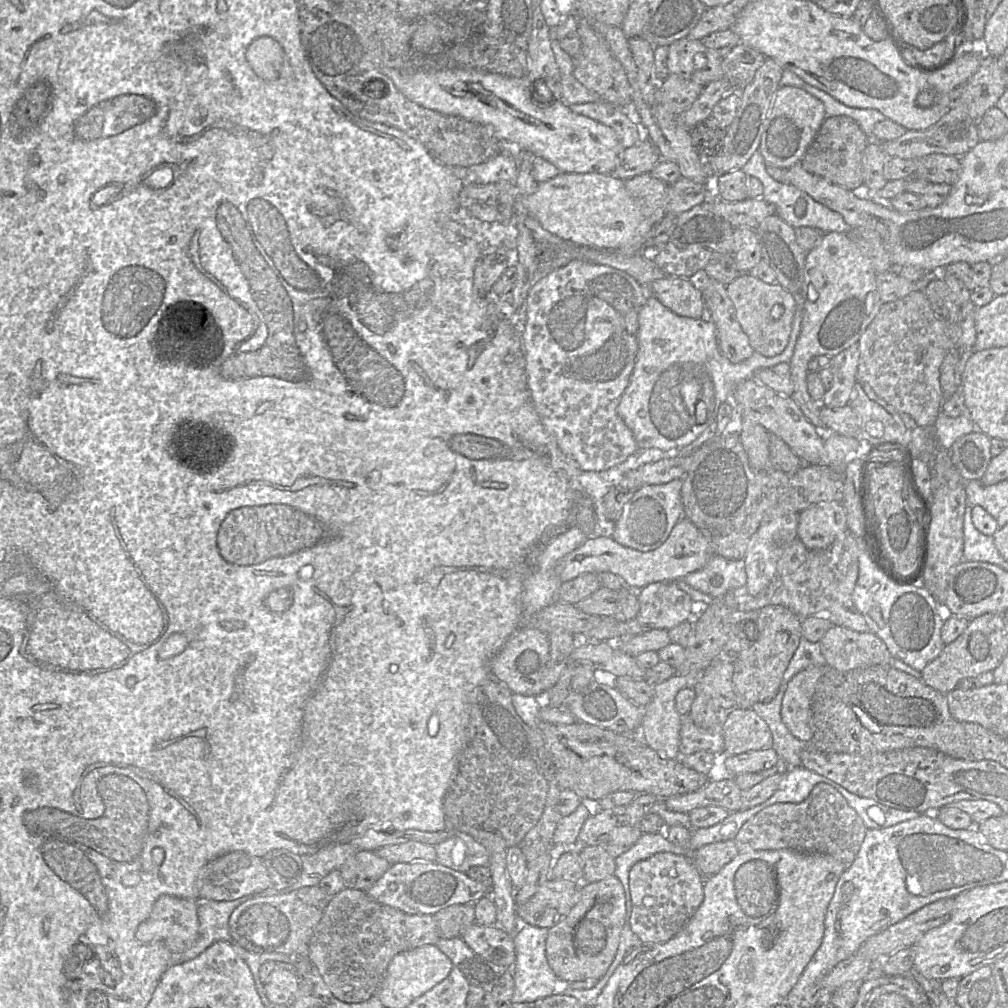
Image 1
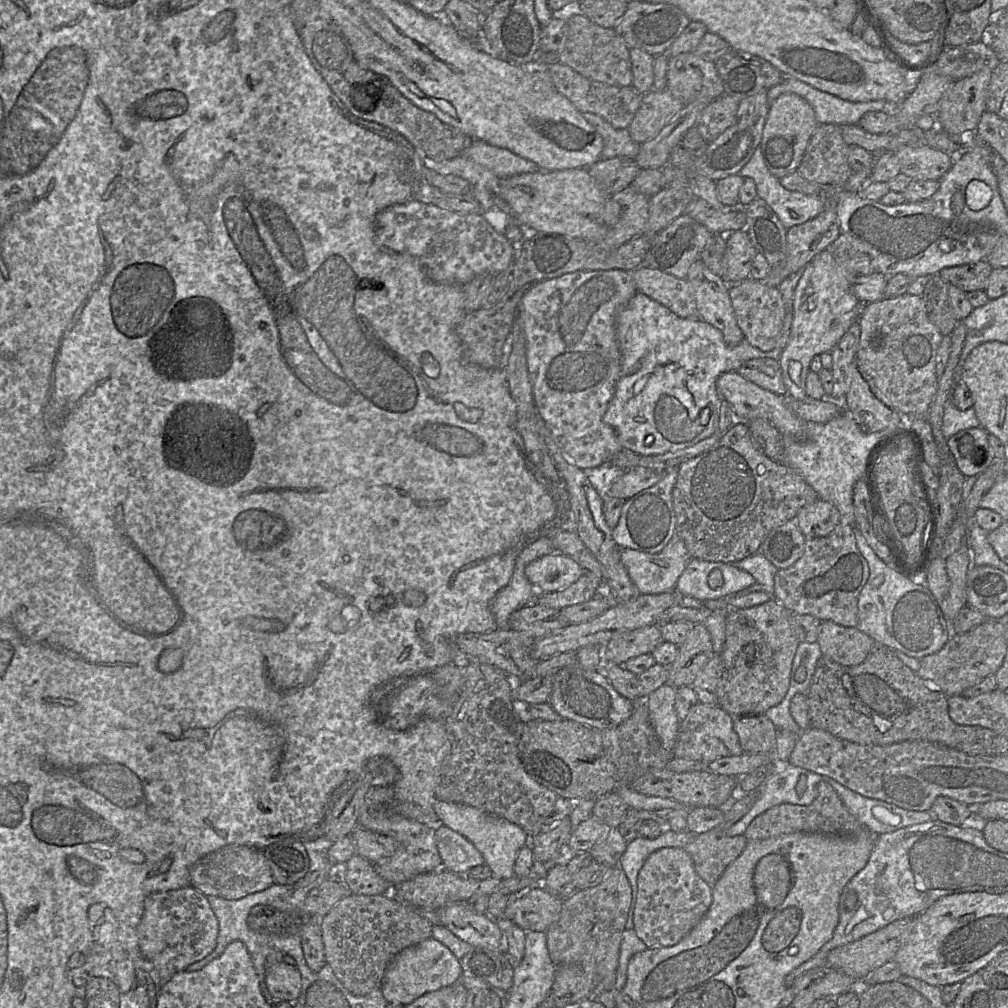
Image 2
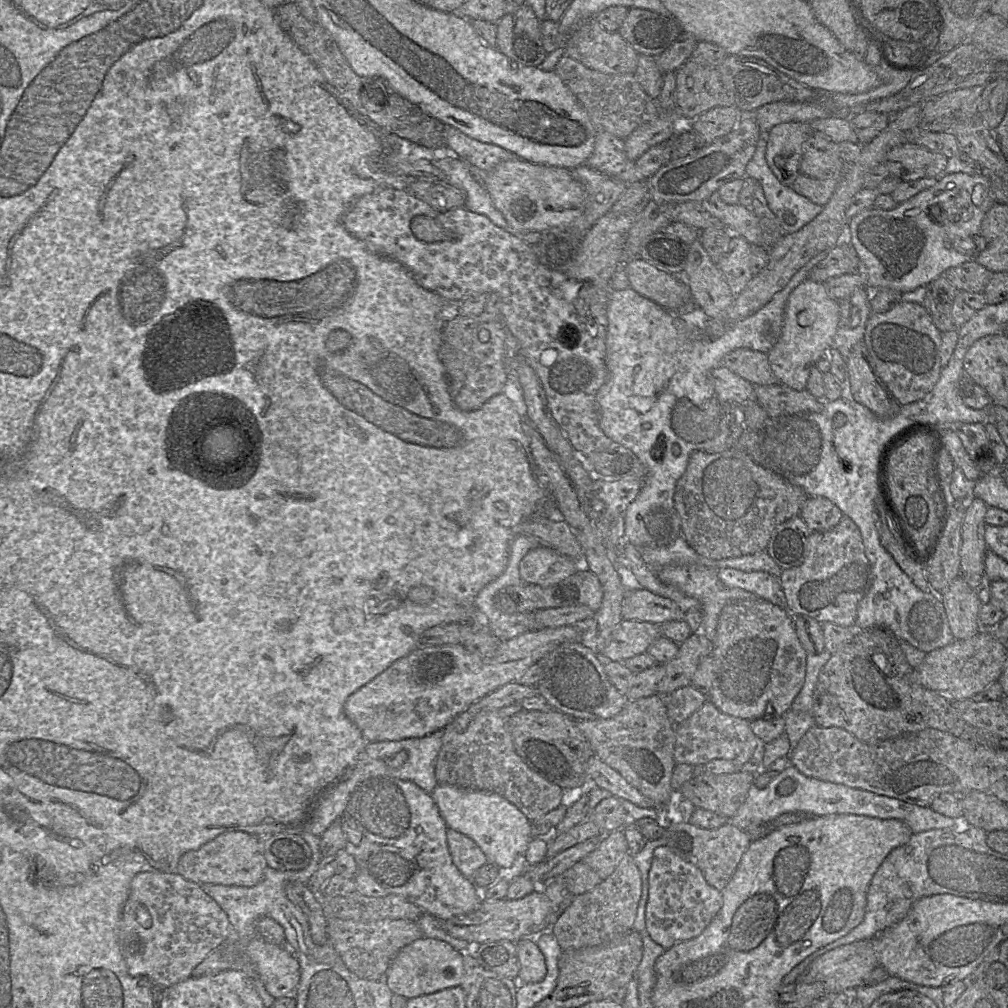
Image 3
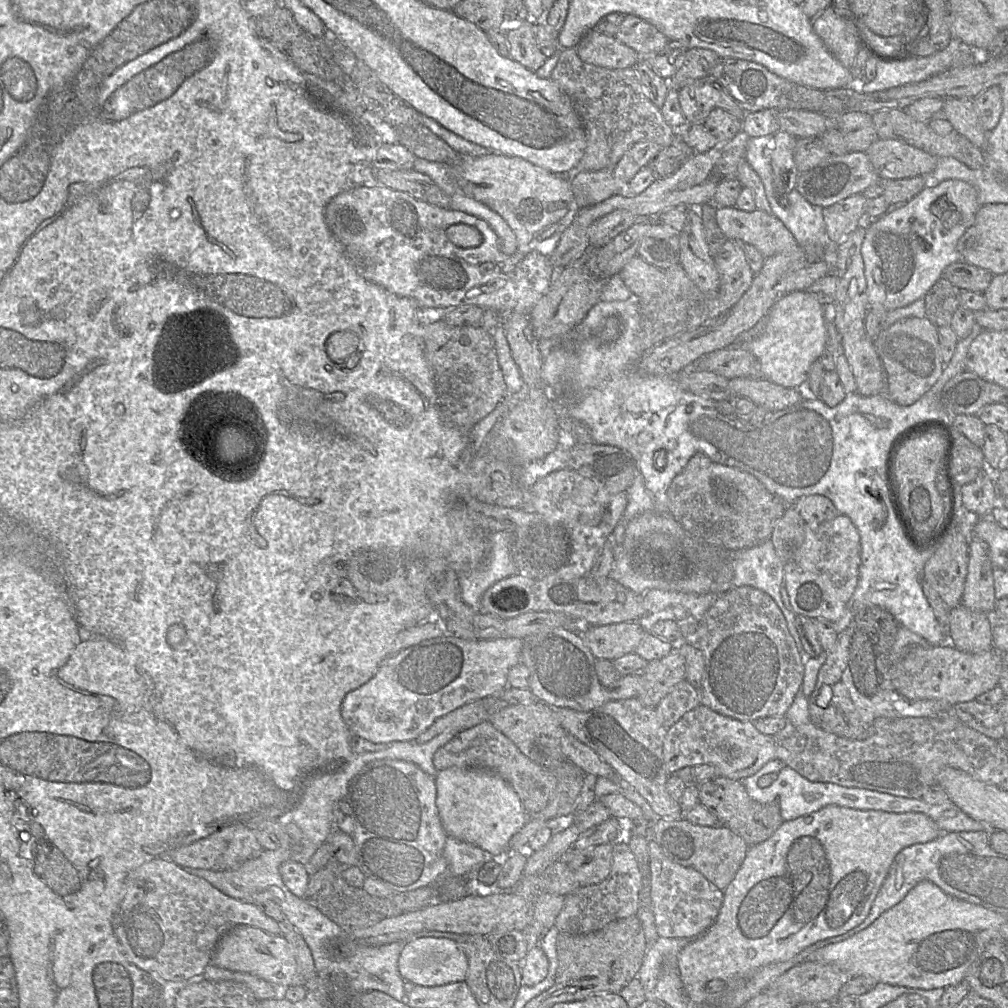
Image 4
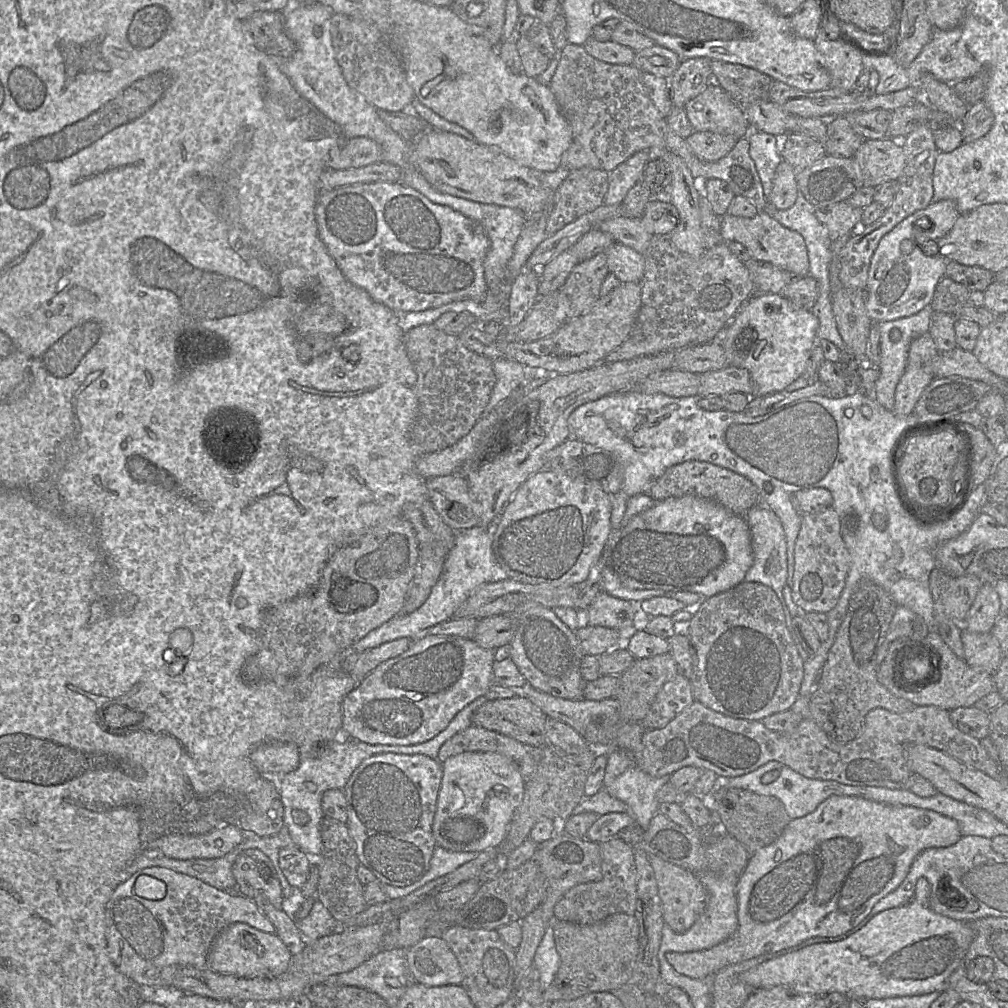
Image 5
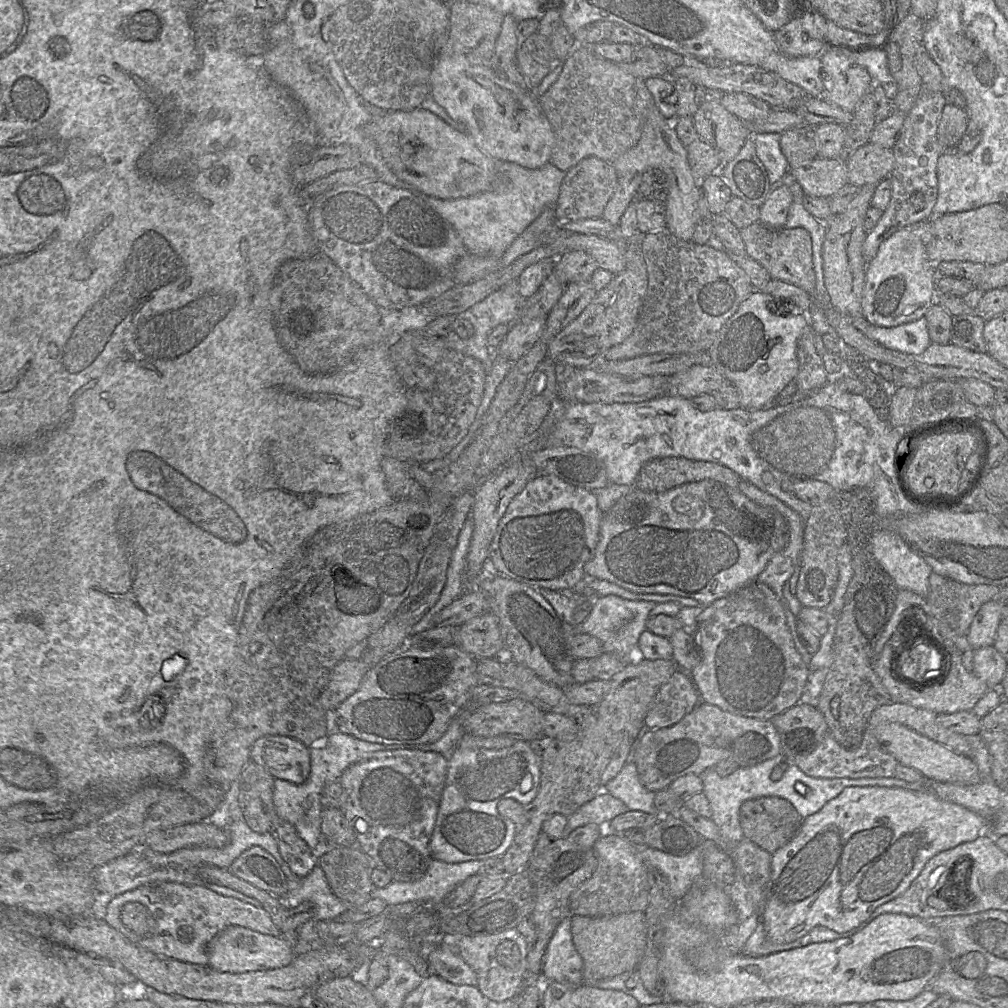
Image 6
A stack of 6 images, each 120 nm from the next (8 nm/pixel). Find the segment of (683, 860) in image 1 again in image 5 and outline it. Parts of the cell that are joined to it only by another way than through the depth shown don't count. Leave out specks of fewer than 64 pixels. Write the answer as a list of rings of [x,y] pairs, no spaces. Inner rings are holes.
[[[648,853],[648,860],[655,873],[665,925],[676,933],[686,932],[706,909],[707,891],[704,885],[697,874],[667,862],[653,853]]]

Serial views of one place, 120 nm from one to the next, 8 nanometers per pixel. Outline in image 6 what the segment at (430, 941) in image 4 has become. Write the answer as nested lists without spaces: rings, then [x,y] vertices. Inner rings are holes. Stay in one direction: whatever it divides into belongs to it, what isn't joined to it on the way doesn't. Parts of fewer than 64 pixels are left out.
[[[438,944],[426,959],[430,972],[454,984],[477,985],[474,970],[448,948]]]

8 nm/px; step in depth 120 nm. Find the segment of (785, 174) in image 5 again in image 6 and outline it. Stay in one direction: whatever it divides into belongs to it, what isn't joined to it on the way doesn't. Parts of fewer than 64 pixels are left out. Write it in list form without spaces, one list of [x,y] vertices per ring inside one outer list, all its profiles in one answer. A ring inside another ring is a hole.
[[[780,184],[768,195],[764,204],[760,207],[759,221],[771,228],[783,228],[787,214],[792,203],[790,189]]]

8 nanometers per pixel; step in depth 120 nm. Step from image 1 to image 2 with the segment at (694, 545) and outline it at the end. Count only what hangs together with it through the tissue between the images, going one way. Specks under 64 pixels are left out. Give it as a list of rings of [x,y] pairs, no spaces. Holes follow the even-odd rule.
[[[677,534],[658,553],[625,548],[621,550],[620,557],[634,584],[635,593],[639,594],[659,594],[674,590],[691,560],[683,540]],[[555,552],[530,562],[525,575],[538,593],[546,593],[569,587],[584,571],[571,557]]]

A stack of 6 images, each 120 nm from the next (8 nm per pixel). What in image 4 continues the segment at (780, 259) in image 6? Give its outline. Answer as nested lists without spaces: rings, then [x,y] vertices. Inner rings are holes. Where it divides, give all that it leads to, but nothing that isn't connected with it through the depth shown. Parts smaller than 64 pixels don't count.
[[[716,206],[716,220],[727,239],[751,244],[765,258],[798,246],[777,217],[759,209],[746,212],[735,206]]]

